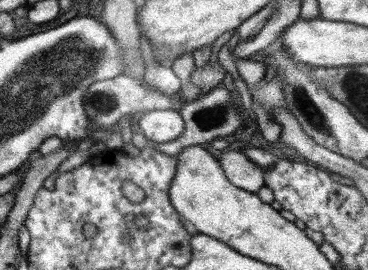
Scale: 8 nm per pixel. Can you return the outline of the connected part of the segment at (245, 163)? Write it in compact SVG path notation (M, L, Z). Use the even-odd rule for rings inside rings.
M228 149L222 152L218 160L228 181L236 187L256 193L265 185L265 169L252 162L244 153Z

